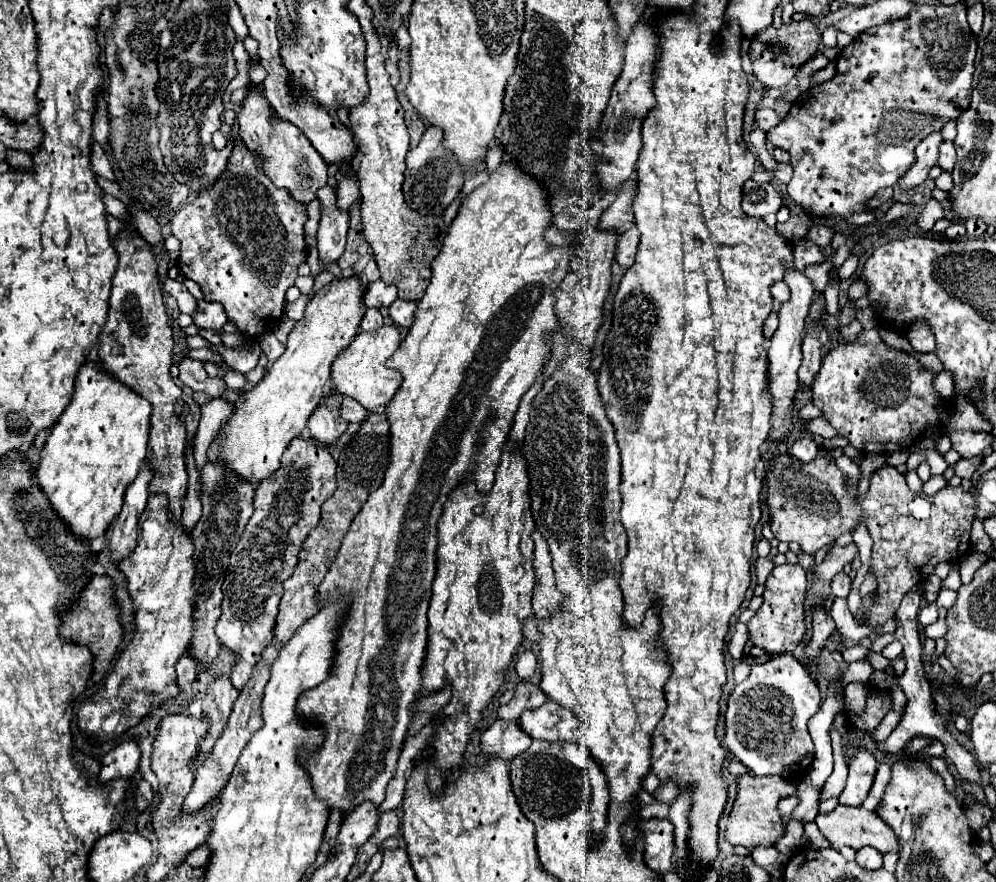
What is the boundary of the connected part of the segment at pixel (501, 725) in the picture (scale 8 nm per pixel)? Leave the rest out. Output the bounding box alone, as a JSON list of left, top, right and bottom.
[482,718,532,760]

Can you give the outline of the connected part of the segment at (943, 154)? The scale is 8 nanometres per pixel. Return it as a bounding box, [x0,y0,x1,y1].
[938,142,956,172]

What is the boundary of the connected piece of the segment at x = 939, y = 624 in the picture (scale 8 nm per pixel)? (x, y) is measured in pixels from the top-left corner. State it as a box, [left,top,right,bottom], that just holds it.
[924,620,948,640]

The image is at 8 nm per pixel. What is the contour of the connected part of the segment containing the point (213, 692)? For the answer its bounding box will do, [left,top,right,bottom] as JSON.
[199,678,238,754]

